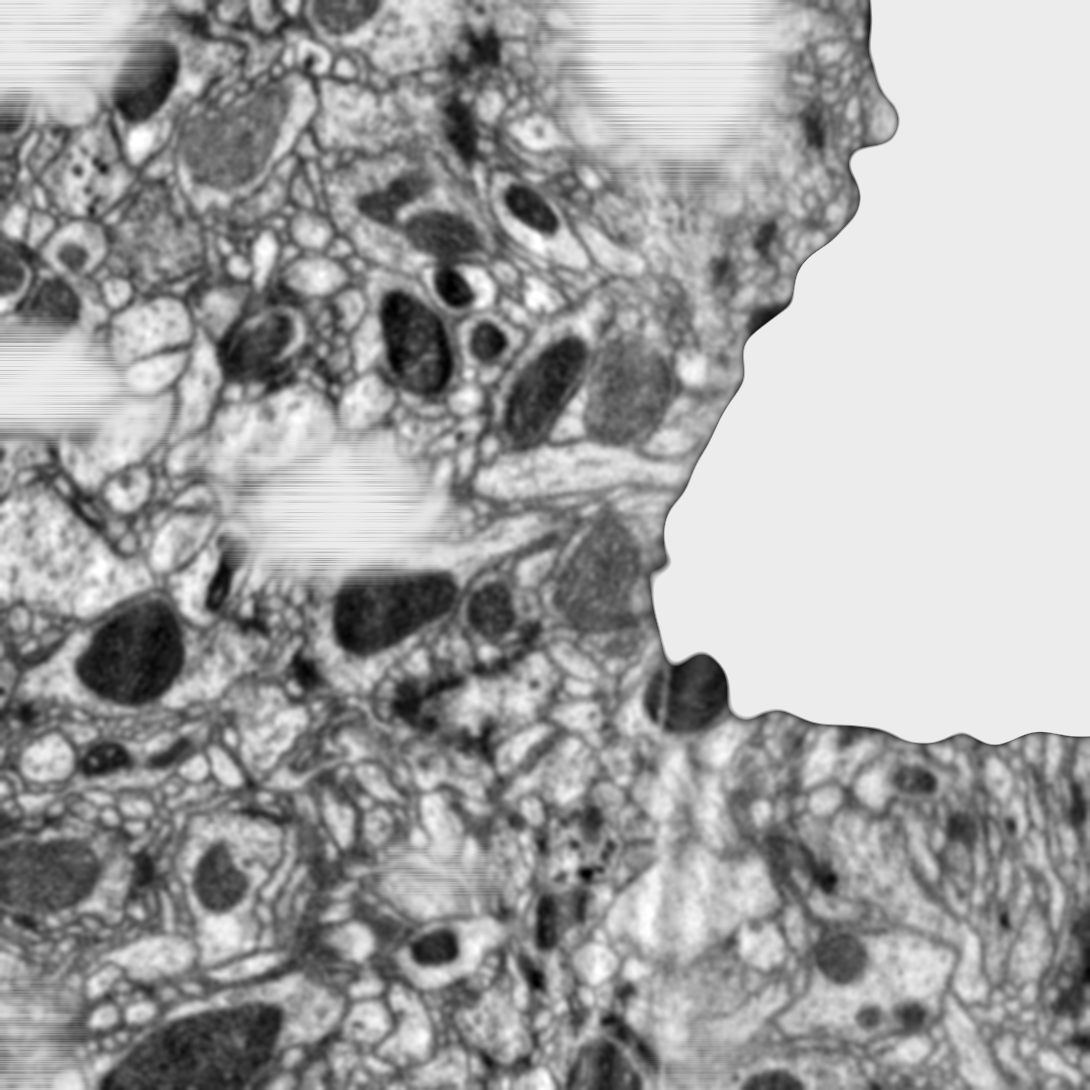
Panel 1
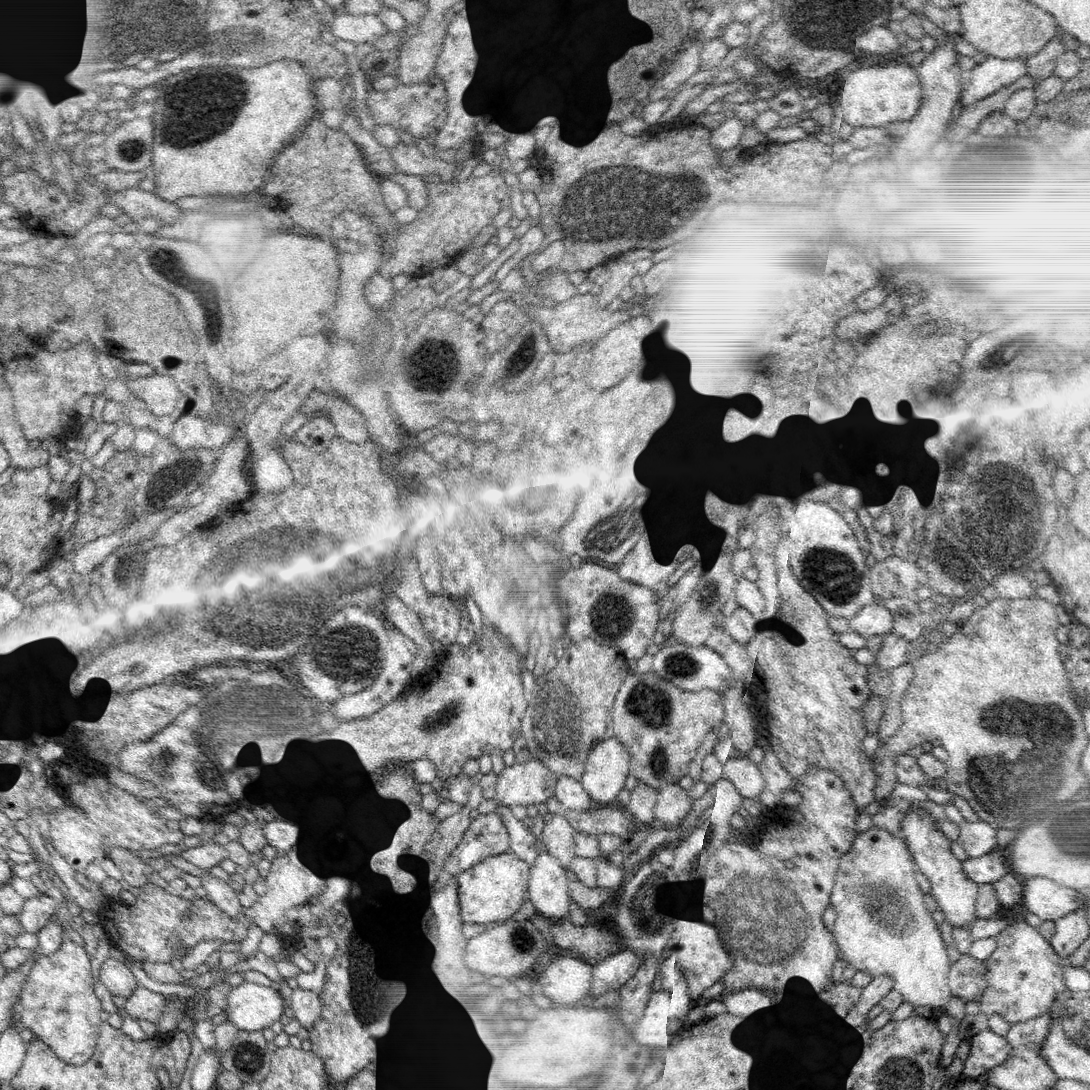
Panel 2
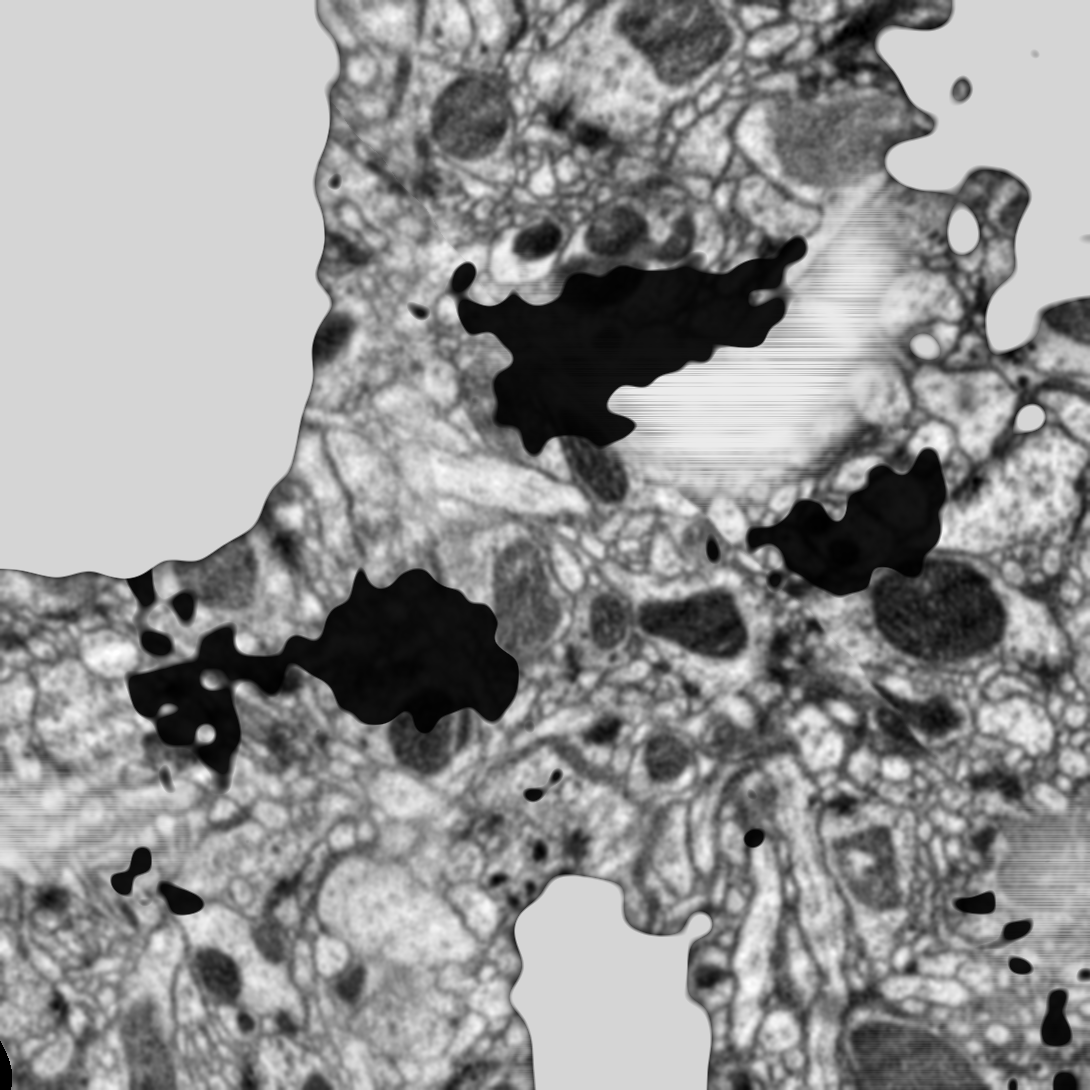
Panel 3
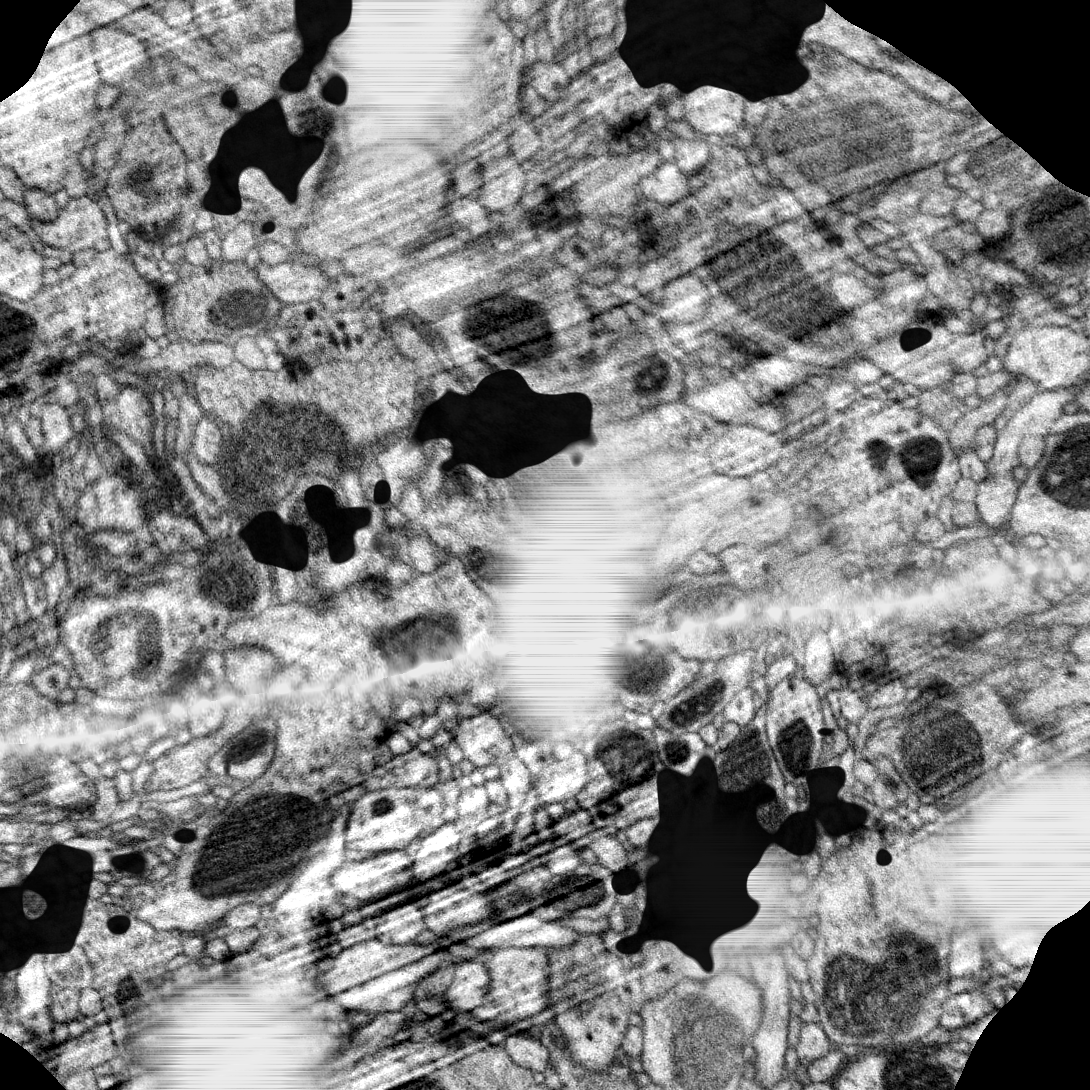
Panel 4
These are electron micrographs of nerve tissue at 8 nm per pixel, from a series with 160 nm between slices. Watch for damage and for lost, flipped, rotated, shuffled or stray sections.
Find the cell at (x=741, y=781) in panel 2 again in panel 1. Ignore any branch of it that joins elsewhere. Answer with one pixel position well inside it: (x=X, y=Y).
(x=311, y=231)

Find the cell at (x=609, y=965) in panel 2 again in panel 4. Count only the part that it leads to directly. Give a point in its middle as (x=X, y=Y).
(x=526, y=932)

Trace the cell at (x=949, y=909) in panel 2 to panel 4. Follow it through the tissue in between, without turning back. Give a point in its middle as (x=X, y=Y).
(x=768, y=974)

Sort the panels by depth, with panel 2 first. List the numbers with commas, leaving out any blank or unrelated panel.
2, 4, 3, 1

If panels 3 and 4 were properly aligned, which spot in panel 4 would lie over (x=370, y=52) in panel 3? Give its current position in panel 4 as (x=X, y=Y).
(x=1047, y=699)

